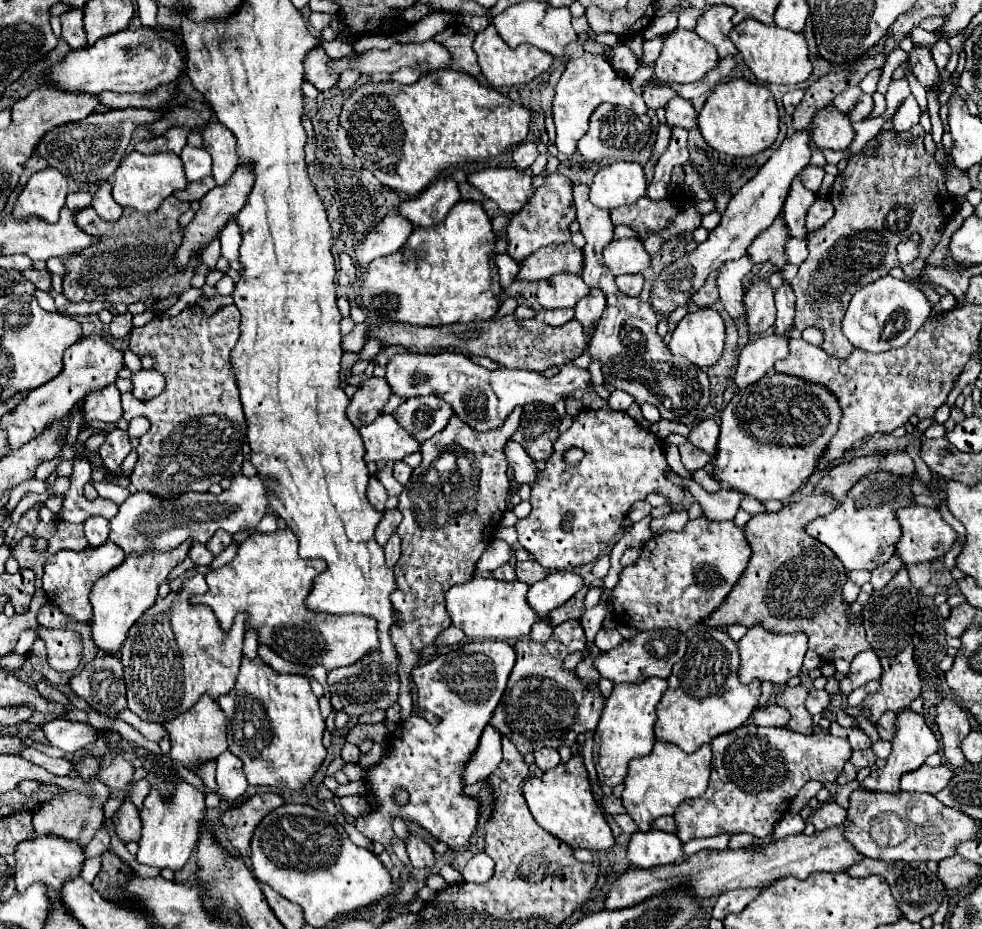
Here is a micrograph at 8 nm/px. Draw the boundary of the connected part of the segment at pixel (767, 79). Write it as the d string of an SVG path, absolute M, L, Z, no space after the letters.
M748 18L732 28L730 40L742 54L742 58L744 58L746 66L752 70L752 74L764 84L800 84L812 72L806 40L798 32L782 30L778 26L766 26L758 20Z

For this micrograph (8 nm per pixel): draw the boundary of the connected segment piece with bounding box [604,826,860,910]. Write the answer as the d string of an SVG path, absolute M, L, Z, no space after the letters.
M844 826L842 828L830 828L826 832L816 832L814 836L798 834L788 836L786 840L780 840L778 844L772 844L770 848L762 848L762 852L750 852L750 850L712 850L712 852L698 852L688 858L688 862L682 864L670 864L662 868L648 868L648 870L626 870L618 874L618 880L610 888L604 906L606 908L626 908L632 904L640 904L642 900L648 900L650 896L660 894L662 890L670 886L688 884L694 888L694 896L700 900L716 896L718 892L734 890L734 888L746 888L746 886L768 886L776 878L782 876L796 876L804 878L812 872L840 872L846 870L850 864L854 864L860 858L856 848L844 840Z

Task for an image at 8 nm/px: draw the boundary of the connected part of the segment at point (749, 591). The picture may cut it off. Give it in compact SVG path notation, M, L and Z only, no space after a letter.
M826 492L810 494L798 502L788 502L780 512L762 512L750 518L744 526L752 548L752 558L746 572L730 592L728 600L706 620L708 626L730 624L766 624L774 632L806 632L808 648L824 660L844 658L852 662L856 654L868 650L862 626L850 626L846 604L842 602L842 586L848 576L844 564L834 552L814 540L806 532L806 524L818 516L832 512L840 502Z

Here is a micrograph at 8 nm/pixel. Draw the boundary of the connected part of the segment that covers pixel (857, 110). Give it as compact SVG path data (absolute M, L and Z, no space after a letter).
M862 94L862 96L858 98L854 110L848 112L848 118L850 118L852 122L862 122L862 120L870 118L872 110L874 110L874 100L872 100L872 96L870 96L870 94Z

